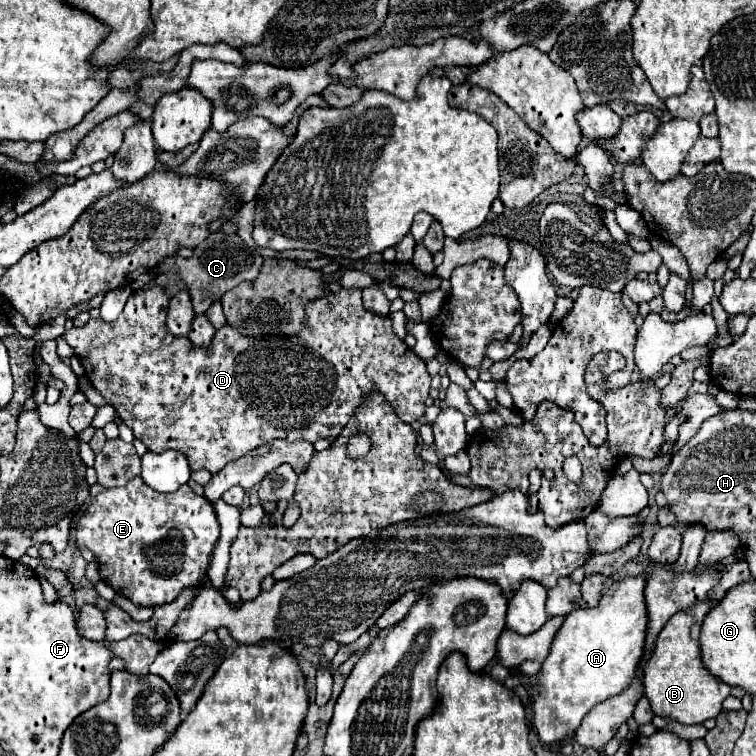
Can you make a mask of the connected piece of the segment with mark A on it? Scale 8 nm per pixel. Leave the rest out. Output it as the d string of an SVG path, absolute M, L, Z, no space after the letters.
M646 572L620 576L604 592L596 608L576 608L566 616L536 678L534 728L542 742L554 744L570 738L596 704L624 692L632 684L648 630L644 588Z

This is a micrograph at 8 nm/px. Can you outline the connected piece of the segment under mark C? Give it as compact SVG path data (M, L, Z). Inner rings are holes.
M216 232L210 234L208 240L204 240L200 246L196 246L192 258L182 258L182 256L166 258L160 264L160 272L164 274L168 270L176 270L192 294L192 304L196 314L204 314L212 302L220 300L224 292L232 290L244 280L254 280L260 274L262 262L264 258L256 250L248 248L240 236L226 236L222 232Z

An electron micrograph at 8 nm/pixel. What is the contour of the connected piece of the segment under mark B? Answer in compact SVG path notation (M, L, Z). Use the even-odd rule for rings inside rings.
M702 600L690 610L674 614L662 628L656 640L652 658L644 670L644 692L650 700L652 714L678 720L682 724L702 724L708 718L716 718L722 712L722 702L730 696L732 686L712 676L700 656L700 628L704 616L714 608L714 600Z

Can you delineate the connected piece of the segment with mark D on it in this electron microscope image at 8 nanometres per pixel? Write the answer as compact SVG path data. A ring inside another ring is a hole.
M150 286L146 290L138 290L134 292L122 314L118 316L118 320L114 322L104 322L102 318L90 318L82 328L70 328L64 332L66 342L70 344L70 348L74 350L76 358L82 362L84 366L84 376L90 380L90 384L114 406L114 410L120 414L120 418L124 420L124 424L134 432L134 436L146 444L146 448L150 452L164 452L164 450L178 450L184 456L188 456L188 464L192 470L208 470L210 474L218 474L228 462L242 458L246 452L262 446L262 442L270 442L276 438L282 440L306 440L306 442L316 442L318 438L336 438L342 432L342 426L350 420L350 416L356 414L356 408L362 404L362 394L366 394L366 390L370 390L372 386L378 386L378 390L386 396L386 400L390 402L390 406L396 410L398 418L406 424L414 424L418 420L422 420L424 412L426 412L426 398L428 398L428 390L430 390L430 376L426 372L426 362L422 358L418 358L414 354L414 350L410 350L392 330L392 320L390 316L374 316L374 312L368 312L362 306L362 290L360 288L342 288L338 292L330 292L322 298L314 298L306 304L306 320L304 326L300 328L298 334L294 336L278 336L278 340L270 338L248 338L242 336L236 328L230 328L228 324L222 326L220 330L216 330L214 340L210 344L210 352L204 352L202 346L190 344L190 340L186 336L170 336L168 328L166 328L166 308L170 304L170 294L166 288L162 286Z

